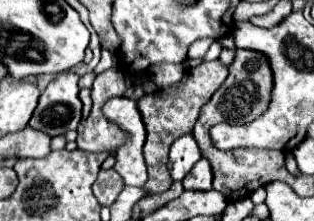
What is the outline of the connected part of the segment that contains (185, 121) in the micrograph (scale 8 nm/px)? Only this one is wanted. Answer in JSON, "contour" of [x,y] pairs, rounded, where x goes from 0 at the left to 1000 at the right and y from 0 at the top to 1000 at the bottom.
{"contour":[[[666,276],[666,285],[640,285],[615,312],[602,312],[602,330],[589,330],[589,348],[576,357],[576,385],[564,385],[564,403],[506,403],[494,430],[455,430],[436,457],[443,502],[455,520],[455,548],[462,548],[462,575],[468,575],[468,638],[462,638],[455,674],[468,674],[475,819],[462,837],[462,855],[481,882],[538,855],[538,837],[551,828],[538,765],[532,765],[538,656],[564,620],[576,620],[576,611],[589,611],[596,593],[615,584],[627,520],[634,520],[634,493],[672,448],[685,403],[717,357],[723,357],[723,303],[710,303],[697,276]]]}

